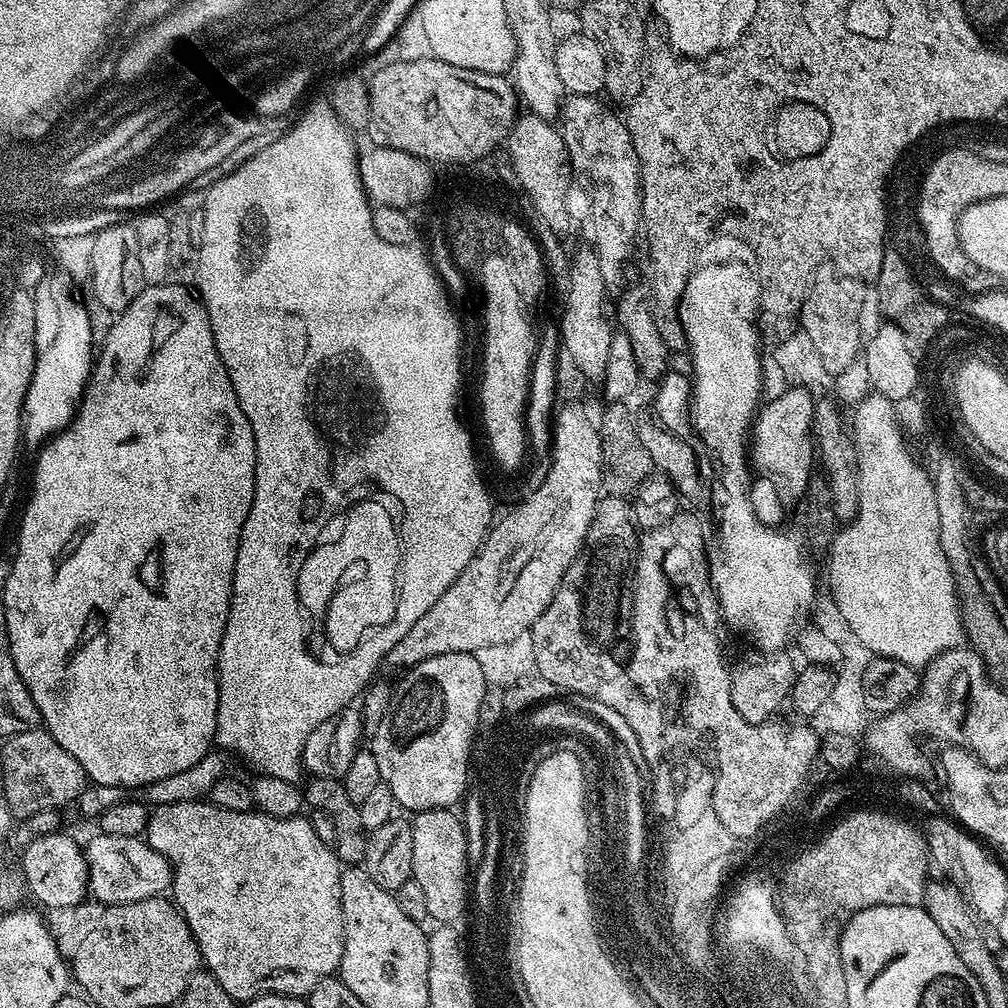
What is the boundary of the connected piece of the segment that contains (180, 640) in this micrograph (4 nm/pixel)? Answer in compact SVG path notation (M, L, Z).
M165 282L145 287L134 298L134 302L124 312L119 313L112 321L110 334L99 345L98 355L95 357L88 384L84 388L84 395L80 398L80 406L76 415L69 422L67 428L56 433L39 449L40 457L36 460L36 477L32 480L32 497L24 508L24 517L20 520L20 541L16 544L16 557L11 557L12 569L9 580L2 591L4 604L2 610L6 614L6 630L8 631L8 649L14 658L14 666L18 666L18 674L22 682L30 690L34 702L40 711L43 727L48 729L62 746L74 758L78 758L78 766L88 775L93 785L123 787L125 790L144 789L147 784L157 782L160 778L167 778L177 774L180 770L188 770L210 752L216 738L216 719L218 718L218 702L220 701L220 681L216 675L216 659L220 653L222 634L226 630L226 618L230 614L230 598L232 597L232 583L234 582L234 562L238 562L238 542L242 538L242 526L250 514L250 506L254 502L254 482L256 481L256 443L254 430L242 414L242 406L238 402L238 394L234 394L234 386L230 382L230 374L218 354L218 346L214 342L214 334L210 326L210 318L206 314L203 302L195 291L183 288L180 284Z

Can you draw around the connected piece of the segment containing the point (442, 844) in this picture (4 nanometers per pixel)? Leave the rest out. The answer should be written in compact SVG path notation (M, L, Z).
M431 808L415 813L410 823L414 830L412 879L418 881L426 897L426 910L436 922L456 922L470 900L468 836L464 824L452 808Z

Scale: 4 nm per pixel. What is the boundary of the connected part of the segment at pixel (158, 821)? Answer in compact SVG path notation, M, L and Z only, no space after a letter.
M199 800L178 802L176 805L158 805L151 809L148 817L148 831L146 843L158 854L168 859L172 868L171 899L176 909L186 918L190 930L200 947L200 959L203 967L212 973L212 977L219 982L222 990L230 994L233 1002L247 1002L259 996L298 996L307 997L320 980L333 975L340 967L340 959L344 953L344 915L340 901L340 874L342 865L336 859L335 851L314 834L311 819L303 815L292 817L270 817L259 810L250 812L235 812L219 808L211 802Z

